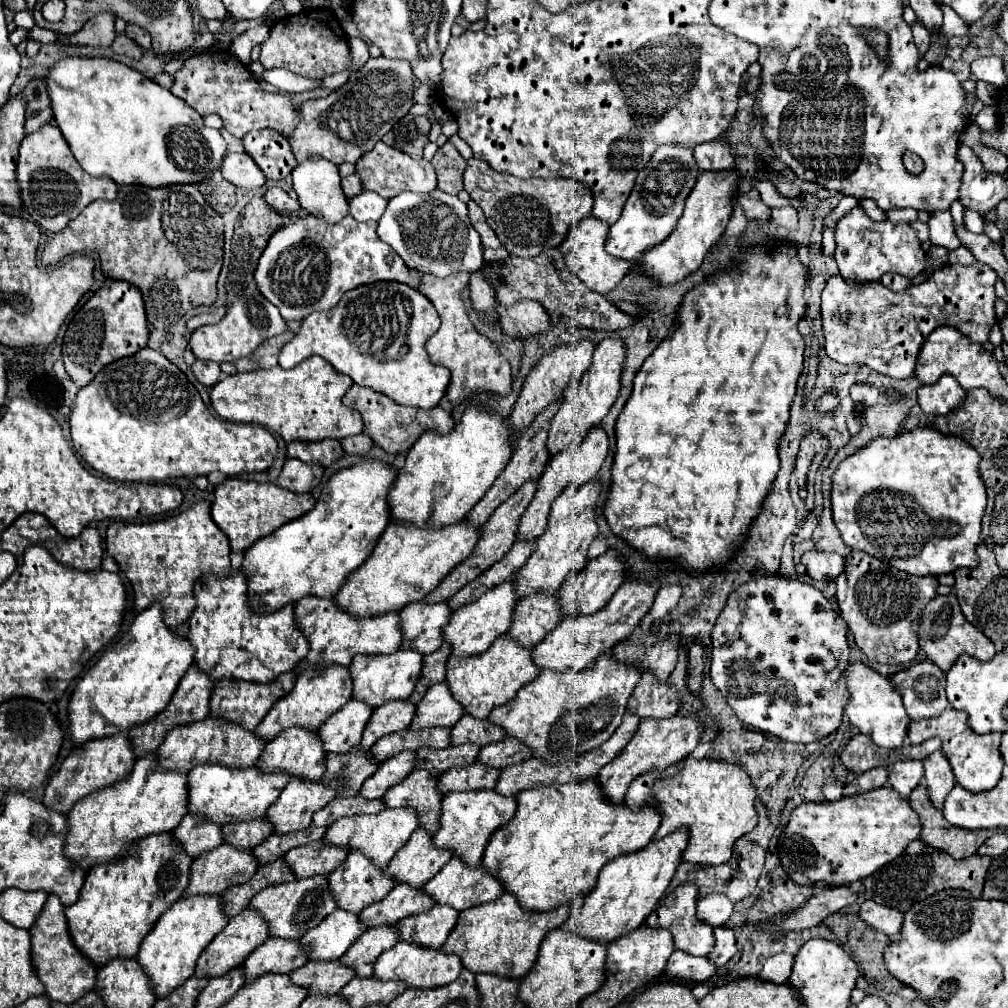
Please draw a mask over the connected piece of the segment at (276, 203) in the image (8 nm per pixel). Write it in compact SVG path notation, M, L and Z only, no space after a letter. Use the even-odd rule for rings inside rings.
M273 186L273 188L269 188L269 190L265 192L265 200L267 200L275 210L279 210L279 212L299 210L299 202L293 200L293 198L289 198L289 194L287 194L285 190L277 188L277 186Z

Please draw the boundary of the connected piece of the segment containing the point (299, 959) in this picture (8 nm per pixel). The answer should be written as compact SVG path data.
M269 936L259 948L255 948L243 968L247 982L267 974L267 972L293 972L295 968L301 968L309 960L305 948L301 946L301 940L287 940Z

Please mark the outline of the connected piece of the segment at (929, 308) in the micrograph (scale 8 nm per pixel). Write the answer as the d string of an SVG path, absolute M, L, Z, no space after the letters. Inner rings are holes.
M983 262L971 266L945 264L935 270L923 284L911 286L903 294L891 292L881 280L875 284L847 284L843 276L831 276L821 294L821 320L825 334L825 352L831 360L839 364L865 364L871 370L907 380L915 378L917 358L923 340L941 324L953 326L973 342L989 342L989 332L997 324L995 316L995 282L997 272ZM901 296L909 296L913 304L913 318L905 318L903 308L899 308Z

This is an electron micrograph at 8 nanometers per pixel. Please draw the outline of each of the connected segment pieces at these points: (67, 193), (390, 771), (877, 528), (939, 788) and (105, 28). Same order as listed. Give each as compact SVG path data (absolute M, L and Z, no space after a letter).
M45 124L23 138L17 160L17 182L23 206L31 220L51 232L61 232L87 204L99 198L115 200L117 196L117 184L111 178L93 178L79 166L55 124Z
M399 752L399 756L385 760L383 766L369 780L365 780L361 796L365 798L383 796L391 786L405 780L411 774L411 770L415 770L415 752Z
M917 426L897 432L893 438L871 440L845 458L831 480L831 510L843 542L853 550L867 552L897 570L917 576L939 576L957 568L975 568L979 562L975 548L979 544L981 518L987 504L979 462L981 456L971 444L963 444L963 440L955 440L955 436L943 436L931 426Z
M941 750L933 752L923 760L925 766L925 786L929 788L929 798L937 808L943 808L943 802L951 788L955 786L955 778L951 772L951 764L947 764L947 756Z
M99 14L87 20L81 32L69 36L69 38L59 38L59 42L69 42L69 44L89 44L89 46L109 46L115 38L115 16L111 14Z

